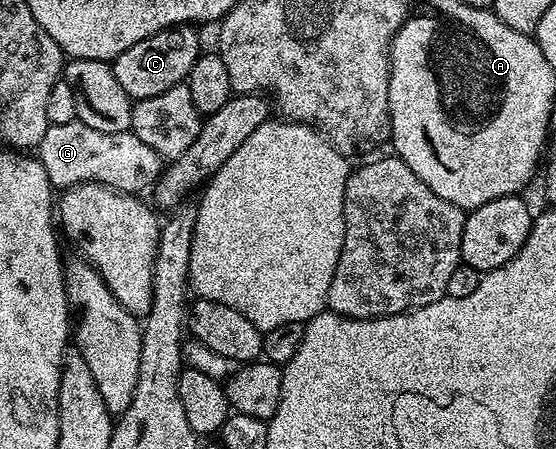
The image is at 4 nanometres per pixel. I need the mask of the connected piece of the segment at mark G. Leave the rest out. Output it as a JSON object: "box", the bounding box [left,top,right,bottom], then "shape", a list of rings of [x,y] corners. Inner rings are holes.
{"box":[35,121,163,195],"shape":[[[74,121],[67,125],[49,126],[47,133],[43,133],[43,141],[41,146],[36,148],[35,155],[41,160],[43,169],[47,169],[49,184],[55,189],[73,187],[76,183],[102,183],[116,191],[137,195],[148,192],[156,184],[163,170],[161,156],[155,153],[155,149],[151,149],[151,145],[139,141],[139,137],[135,137],[132,131],[100,132],[80,121]]]}

